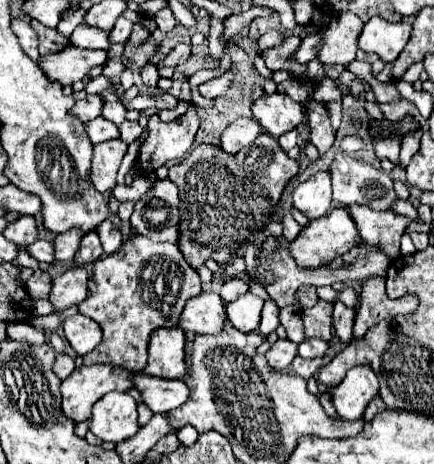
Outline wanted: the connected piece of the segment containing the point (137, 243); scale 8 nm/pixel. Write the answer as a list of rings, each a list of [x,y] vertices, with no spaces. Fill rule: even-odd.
[[[145,236],[127,238],[119,252],[99,258],[93,264],[89,294],[79,304],[79,312],[93,318],[103,330],[103,342],[83,356],[83,364],[101,362],[143,372],[153,330],[177,326],[187,300],[197,294],[201,294],[201,278],[185,262],[177,244],[161,244]]]

